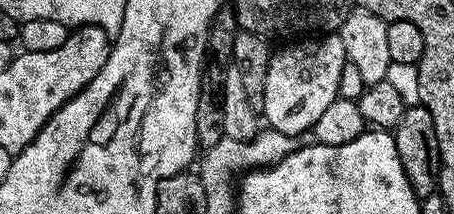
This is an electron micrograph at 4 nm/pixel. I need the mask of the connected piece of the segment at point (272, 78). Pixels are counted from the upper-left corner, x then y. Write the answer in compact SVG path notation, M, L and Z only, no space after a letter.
M330 32L325 36L310 36L305 40L291 42L294 42L291 46L286 46L283 50L275 49L270 55L260 114L271 130L302 134L313 131L316 120L320 120L320 115L328 109L328 104L338 99L340 72L347 61L341 33Z

